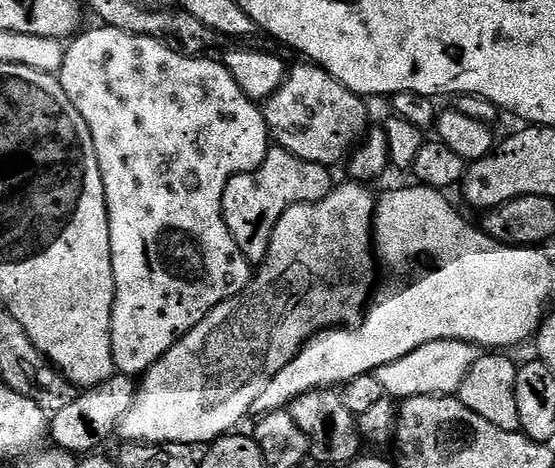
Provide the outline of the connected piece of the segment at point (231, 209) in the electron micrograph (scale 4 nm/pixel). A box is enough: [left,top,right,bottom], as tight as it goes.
[222,148,334,264]

